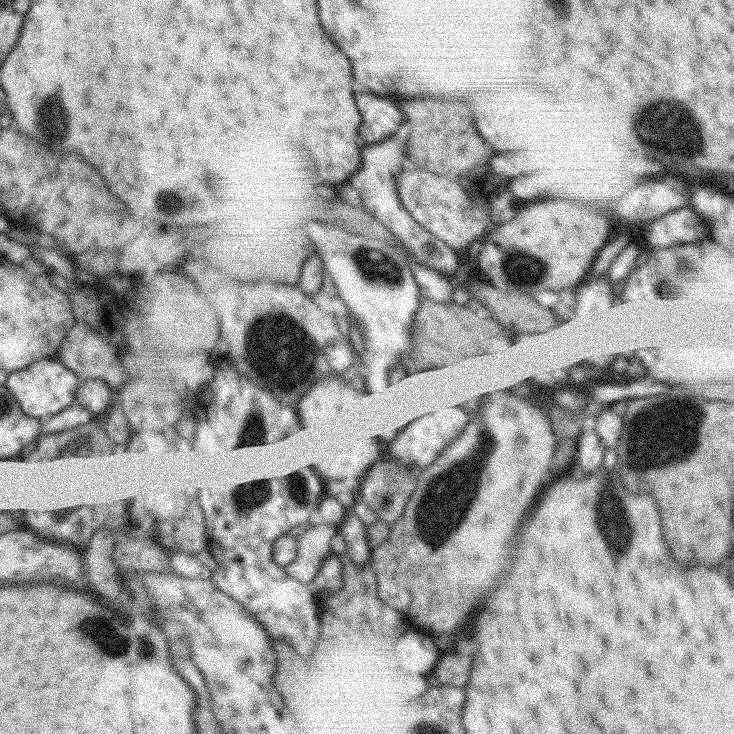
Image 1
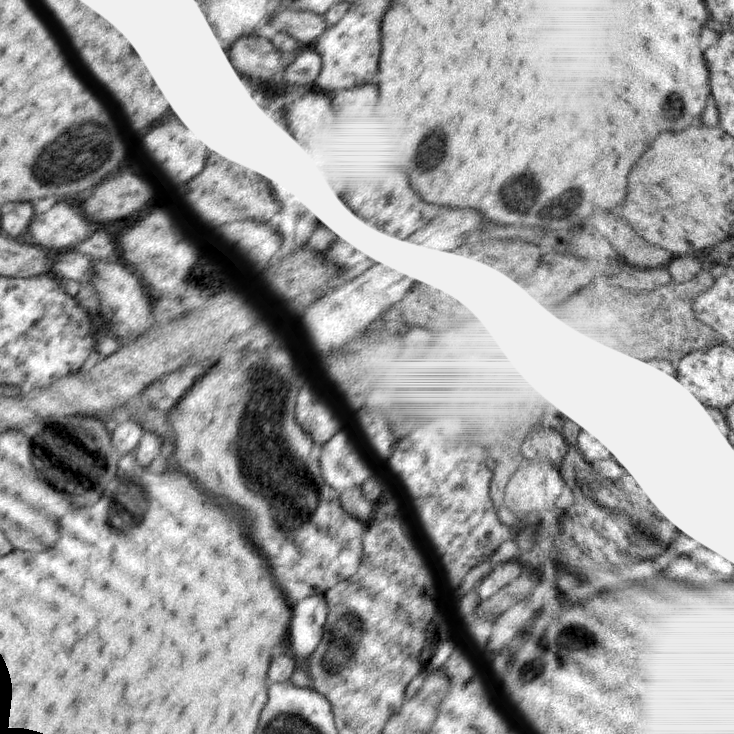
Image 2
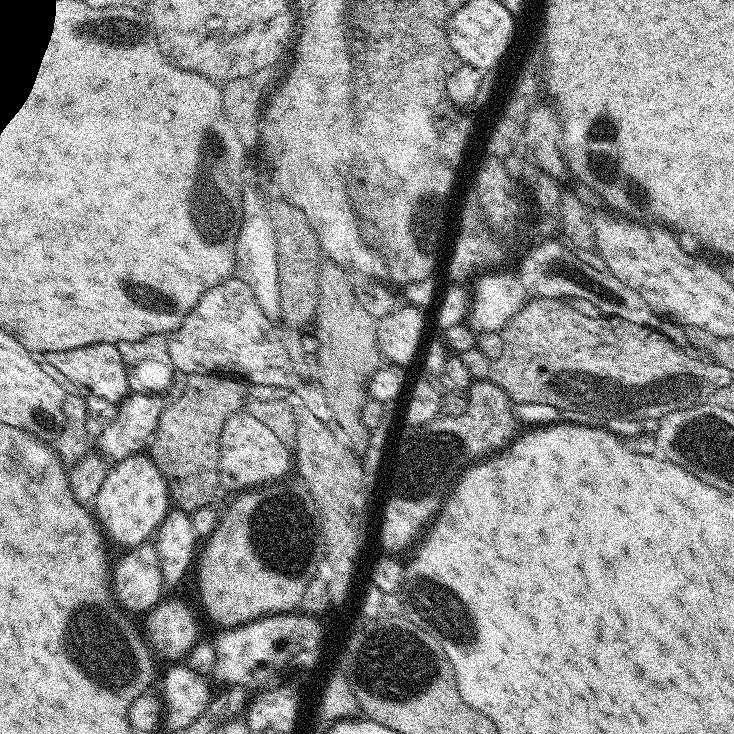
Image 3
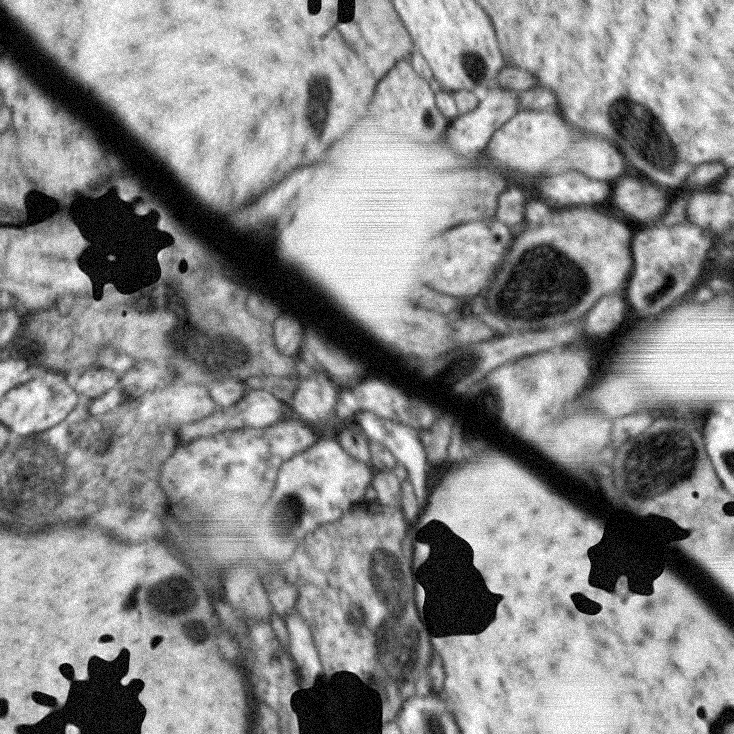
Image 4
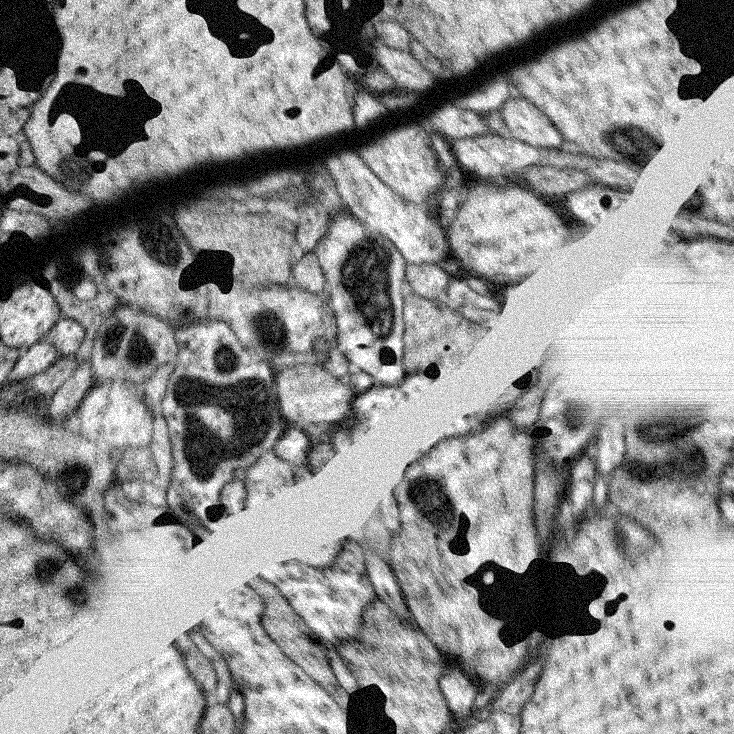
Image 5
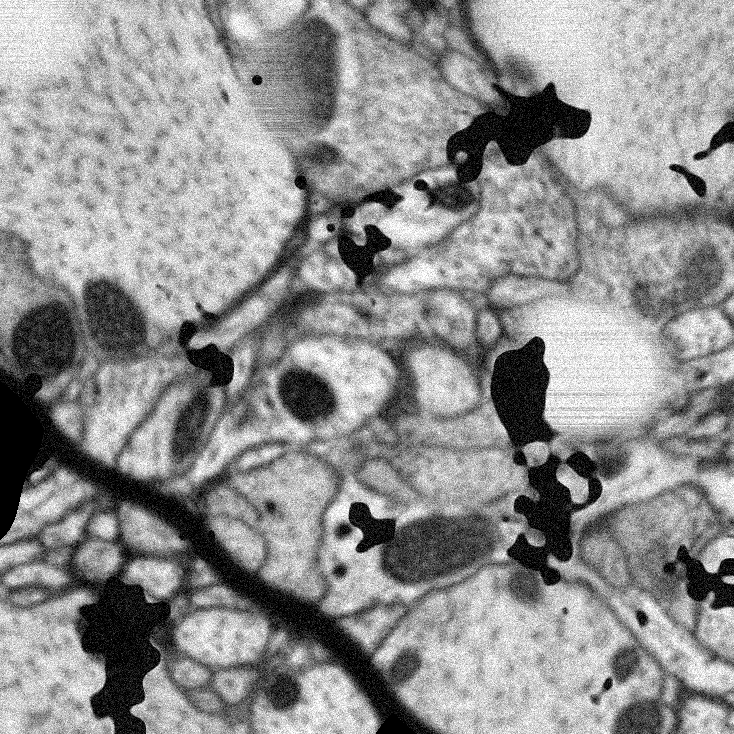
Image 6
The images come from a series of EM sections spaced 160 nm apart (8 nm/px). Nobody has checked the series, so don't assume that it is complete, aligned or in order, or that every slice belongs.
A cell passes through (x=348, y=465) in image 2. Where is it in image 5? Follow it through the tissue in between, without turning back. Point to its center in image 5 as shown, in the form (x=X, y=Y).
(x=391, y=510)

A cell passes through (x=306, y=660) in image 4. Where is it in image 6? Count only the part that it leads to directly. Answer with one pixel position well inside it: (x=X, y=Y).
(x=385, y=11)

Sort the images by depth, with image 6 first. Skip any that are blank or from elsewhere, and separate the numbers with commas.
6, 4, 3, 2, 1, 5

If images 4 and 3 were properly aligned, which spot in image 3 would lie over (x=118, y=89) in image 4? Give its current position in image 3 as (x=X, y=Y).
(x=114, y=145)

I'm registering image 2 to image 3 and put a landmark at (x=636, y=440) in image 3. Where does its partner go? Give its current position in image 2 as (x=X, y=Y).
(x=287, y=677)

